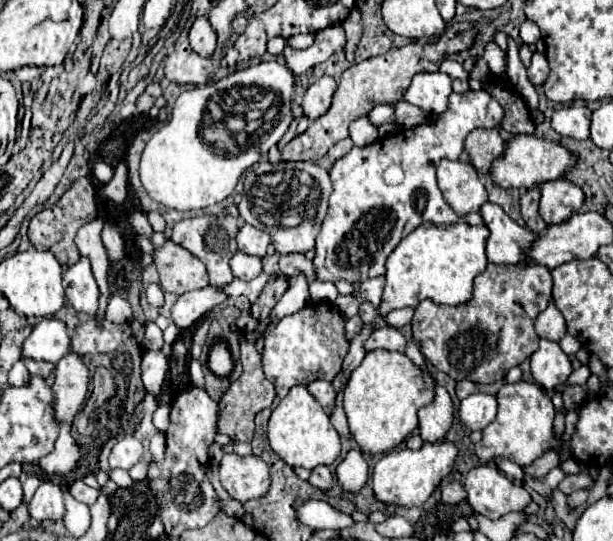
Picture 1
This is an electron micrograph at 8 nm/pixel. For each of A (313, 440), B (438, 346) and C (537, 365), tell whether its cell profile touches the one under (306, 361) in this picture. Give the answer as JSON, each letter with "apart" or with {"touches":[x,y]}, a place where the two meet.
{"A":{"touches":[288,392]},"B":"apart","C":"apart"}

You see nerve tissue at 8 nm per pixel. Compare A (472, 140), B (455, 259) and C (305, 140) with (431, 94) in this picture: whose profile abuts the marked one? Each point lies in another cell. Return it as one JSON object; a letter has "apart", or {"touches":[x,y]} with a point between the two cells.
{"A":"apart","B":"apart","C":{"touches":[414,76]}}

